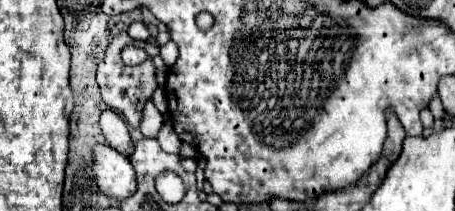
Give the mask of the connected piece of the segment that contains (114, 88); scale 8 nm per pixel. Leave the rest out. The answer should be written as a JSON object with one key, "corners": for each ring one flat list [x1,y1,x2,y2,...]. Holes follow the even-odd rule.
{"corners":[[121,33,117,35,109,45,107,45,107,51,105,51,105,59,99,63,99,69,97,69,97,83,101,87,101,95,103,95,103,101,117,113,121,113,127,123,131,127,139,127,141,119,143,119,143,107,145,103,151,99,153,91,157,89,157,79,155,79,155,65,153,65,153,57,159,55,159,47,157,45,151,45,151,43,143,43,143,41,133,41,127,33],[127,45,135,45,135,47,141,47,147,51,147,59,137,65,137,67,127,67,123,61,121,61,121,49,127,47]]}

